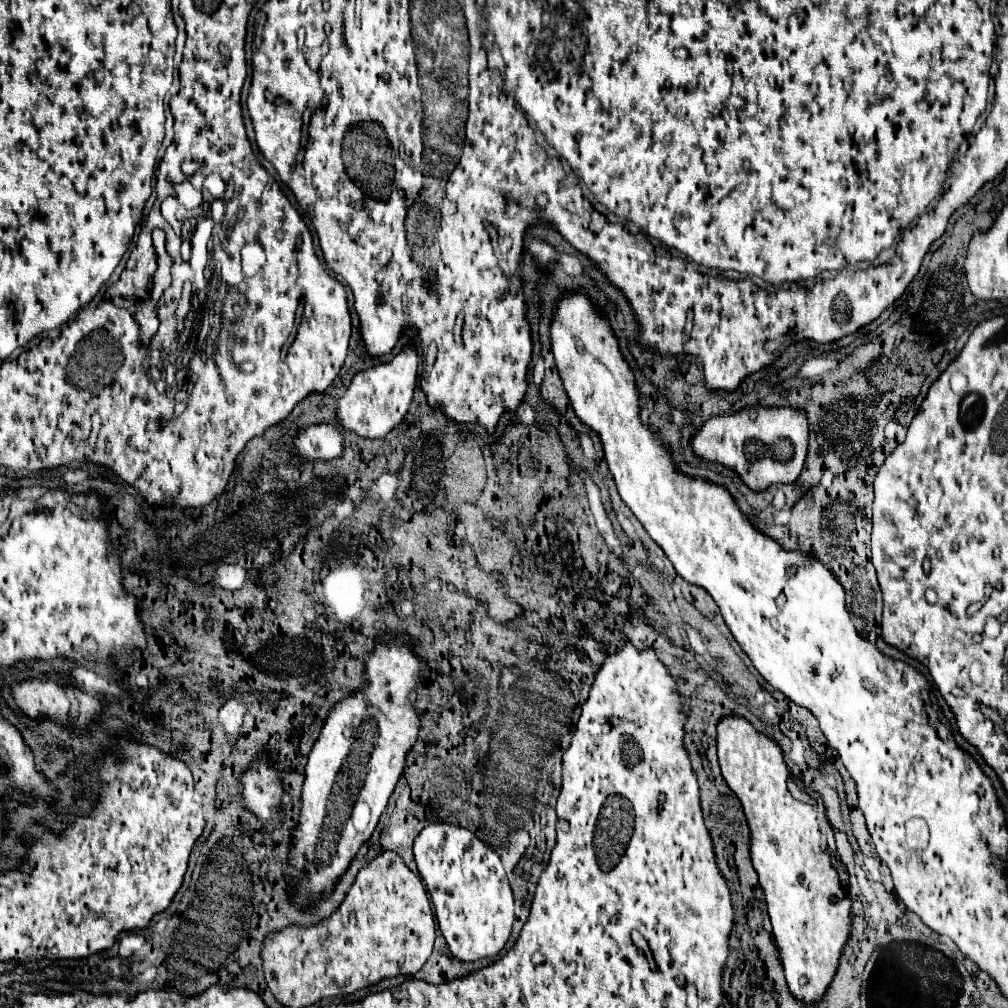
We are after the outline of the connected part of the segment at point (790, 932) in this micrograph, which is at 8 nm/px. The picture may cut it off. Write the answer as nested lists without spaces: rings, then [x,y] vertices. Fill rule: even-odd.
[[[728,716],[718,724],[718,760],[722,768],[722,776],[728,788],[742,802],[742,810],[746,814],[746,822],[750,828],[750,860],[758,874],[760,888],[766,898],[768,914],[774,926],[776,946],[780,952],[780,962],[786,974],[786,982],[790,992],[802,1002],[818,1004],[826,994],[834,972],[838,968],[838,960],[844,944],[850,936],[850,898],[846,894],[846,886],[842,884],[842,874],[846,872],[842,862],[836,856],[834,834],[826,820],[826,812],[822,804],[804,804],[792,798],[788,786],[788,770],[784,764],[784,754],[780,746],[756,732],[748,720],[738,716]],[[820,840],[826,840],[828,852],[822,852]],[[830,856],[834,856],[836,866],[832,866]]]

